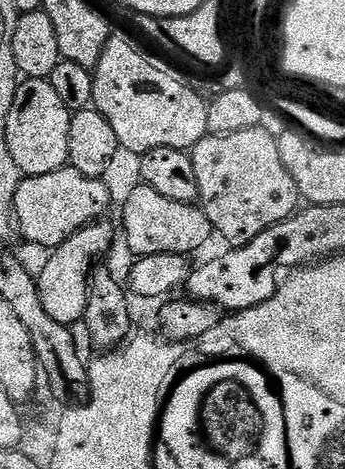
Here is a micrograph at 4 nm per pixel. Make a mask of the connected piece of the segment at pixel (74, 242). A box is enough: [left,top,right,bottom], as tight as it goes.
[37,219,117,327]

